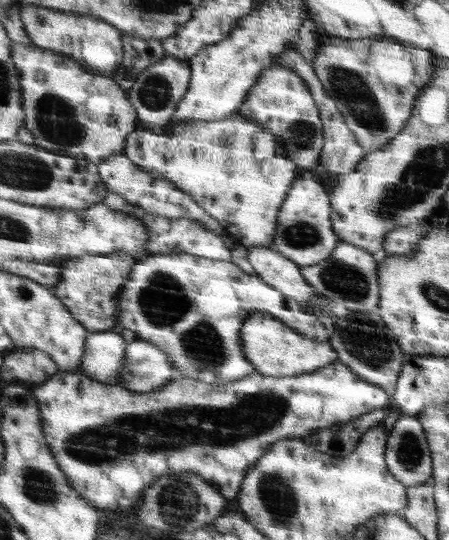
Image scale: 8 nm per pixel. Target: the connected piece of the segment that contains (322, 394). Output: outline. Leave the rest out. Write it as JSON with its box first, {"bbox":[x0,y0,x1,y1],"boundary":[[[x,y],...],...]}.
{"bbox":[31,360,392,513],"boundary":[[[339,360],[332,364],[320,368],[311,373],[302,373],[294,376],[265,375],[259,372],[250,373],[247,377],[240,378],[239,381],[229,382],[225,385],[213,385],[197,381],[196,379],[180,377],[169,381],[162,388],[151,393],[137,393],[120,385],[106,384],[98,382],[78,371],[58,371],[52,378],[41,383],[35,383],[31,393],[34,394],[39,413],[41,416],[42,432],[45,445],[52,453],[53,459],[57,462],[58,468],[65,474],[72,490],[75,490],[82,498],[91,502],[96,508],[109,508],[115,512],[128,513],[135,509],[144,498],[144,493],[150,488],[158,478],[165,474],[187,473],[192,471],[200,475],[204,480],[216,485],[221,493],[228,498],[236,498],[240,492],[242,479],[246,476],[247,470],[252,468],[258,459],[274,444],[274,442],[284,439],[301,439],[310,434],[316,434],[317,430],[324,430],[327,426],[336,423],[345,423],[353,418],[368,414],[373,410],[388,409],[392,398],[383,389],[376,386],[376,383],[362,379],[349,366]]]}

